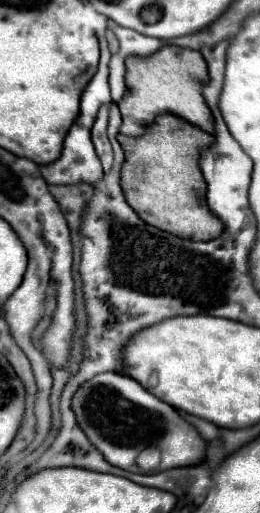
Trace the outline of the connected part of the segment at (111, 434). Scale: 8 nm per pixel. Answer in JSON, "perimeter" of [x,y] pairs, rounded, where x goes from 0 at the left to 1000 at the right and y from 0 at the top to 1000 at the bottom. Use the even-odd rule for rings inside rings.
{"perimeter":[[[385,727],[331,743],[277,778],[300,828],[338,848],[354,867],[400,887],[400,895],[462,914],[538,922],[523,891],[562,871],[600,871],[623,883],[608,918],[677,910],[762,906],[792,895],[792,860],[769,852],[746,828],[708,821],[685,801],[562,762],[531,743],[469,727]]]}

